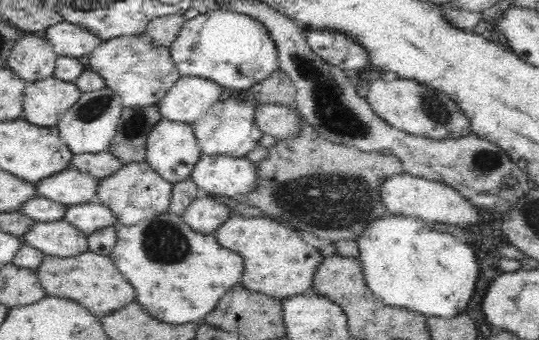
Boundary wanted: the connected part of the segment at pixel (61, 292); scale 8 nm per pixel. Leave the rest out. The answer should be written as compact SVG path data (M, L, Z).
M90 250L69 258L46 255L36 271L47 295L75 300L89 308L93 314L114 313L137 298L135 288L123 278L112 258Z

